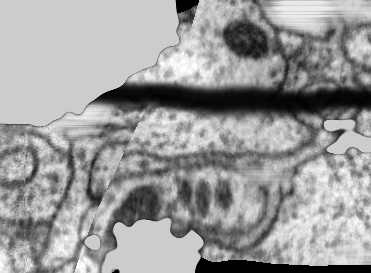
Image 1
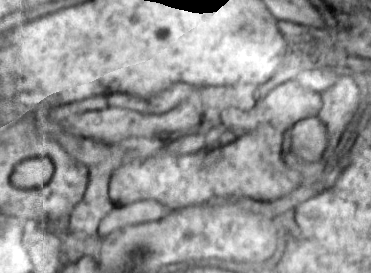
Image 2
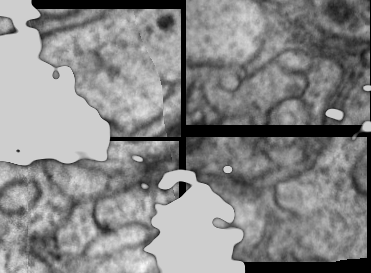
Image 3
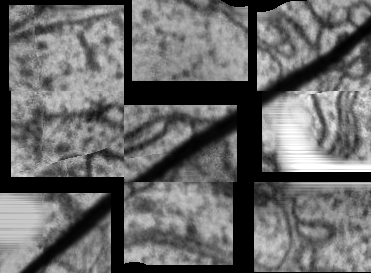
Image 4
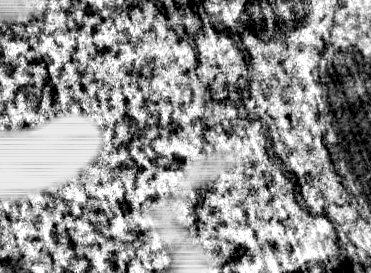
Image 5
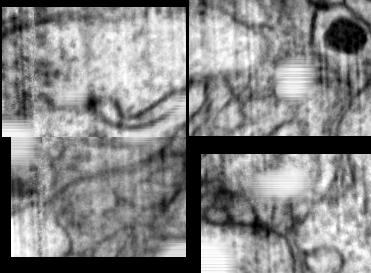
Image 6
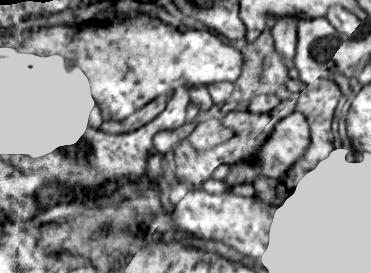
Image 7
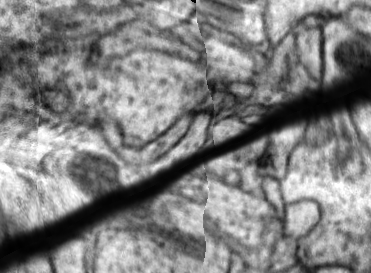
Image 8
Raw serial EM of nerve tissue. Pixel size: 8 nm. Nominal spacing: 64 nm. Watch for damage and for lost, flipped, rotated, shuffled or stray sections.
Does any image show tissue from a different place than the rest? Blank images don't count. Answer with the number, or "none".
5

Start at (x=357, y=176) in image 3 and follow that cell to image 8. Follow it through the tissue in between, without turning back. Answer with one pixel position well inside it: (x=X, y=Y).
(x=368, y=121)

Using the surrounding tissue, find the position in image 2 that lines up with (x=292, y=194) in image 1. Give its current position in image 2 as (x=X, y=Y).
(x=295, y=231)

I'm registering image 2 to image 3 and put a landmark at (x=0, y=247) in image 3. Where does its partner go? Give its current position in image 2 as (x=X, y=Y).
(x=14, y=223)

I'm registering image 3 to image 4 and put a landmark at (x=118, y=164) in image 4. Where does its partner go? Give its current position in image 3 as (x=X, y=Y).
(x=78, y=177)

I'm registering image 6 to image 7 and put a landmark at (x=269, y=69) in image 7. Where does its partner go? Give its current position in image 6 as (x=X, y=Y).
(x=285, y=56)

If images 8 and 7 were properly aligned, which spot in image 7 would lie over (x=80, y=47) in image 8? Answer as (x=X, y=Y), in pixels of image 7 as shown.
(x=62, y=32)

